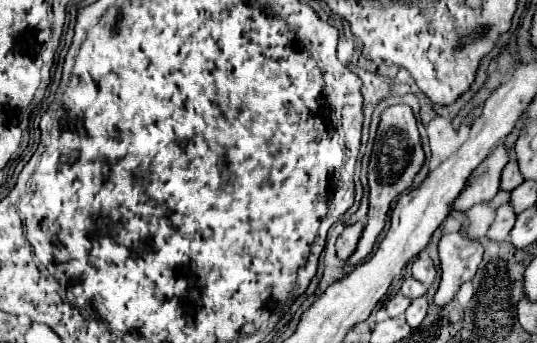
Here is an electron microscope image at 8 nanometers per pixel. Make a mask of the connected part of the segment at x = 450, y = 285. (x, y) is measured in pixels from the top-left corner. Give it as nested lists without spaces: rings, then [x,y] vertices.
[[[452,232],[440,238],[438,252],[442,278],[434,302],[438,306],[444,306],[454,298],[454,294],[464,282],[474,278],[482,260],[482,244],[464,236],[464,232]]]

